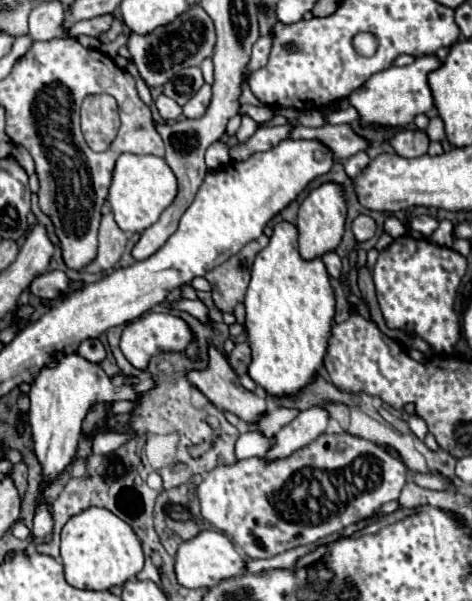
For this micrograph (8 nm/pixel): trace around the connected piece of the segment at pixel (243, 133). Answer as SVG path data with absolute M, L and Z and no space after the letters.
M243 114L241 118L243 118L243 122L241 122L241 128L237 130L235 138L237 138L237 142L241 142L241 144L243 144L243 142L247 142L247 140L255 134L255 130L259 128L259 124L257 124L257 122L253 122L247 114Z

